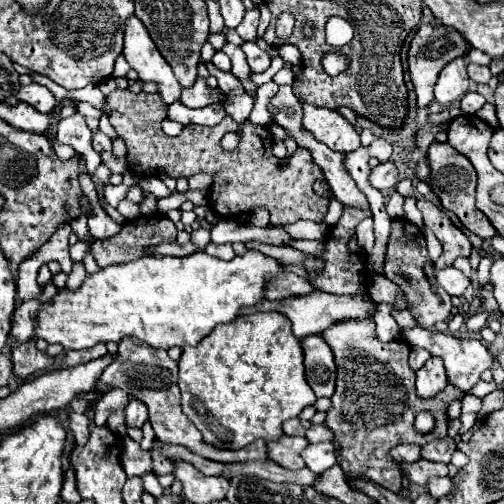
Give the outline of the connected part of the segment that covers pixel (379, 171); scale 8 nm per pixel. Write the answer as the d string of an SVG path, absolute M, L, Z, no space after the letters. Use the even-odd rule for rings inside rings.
M392 161L388 163L380 163L376 169L372 169L370 173L370 183L378 189L378 191L390 191L396 187L398 183L398 171L394 167Z

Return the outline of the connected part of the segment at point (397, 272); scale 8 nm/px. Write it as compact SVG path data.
M396 217L392 221L392 233L388 239L388 249L386 249L384 275L404 291L408 309L420 327L432 329L438 321L448 319L450 309L452 309L450 295L436 281L436 275L432 269L432 259L428 257L424 233L406 217Z

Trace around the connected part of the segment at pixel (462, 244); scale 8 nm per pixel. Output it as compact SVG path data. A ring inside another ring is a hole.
M418 201L418 209L424 217L424 227L436 235L436 239L442 243L442 249L444 249L440 259L434 261L436 271L450 267L456 261L456 257L470 257L472 245L468 237L450 221L446 211L438 209L430 201Z

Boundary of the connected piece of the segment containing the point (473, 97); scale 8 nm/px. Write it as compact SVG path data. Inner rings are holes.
M466 93L460 101L460 109L464 115L474 115L484 103L486 103L486 99L480 93Z

